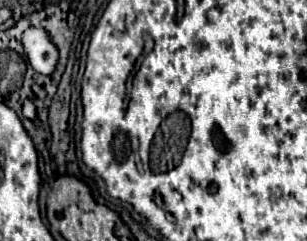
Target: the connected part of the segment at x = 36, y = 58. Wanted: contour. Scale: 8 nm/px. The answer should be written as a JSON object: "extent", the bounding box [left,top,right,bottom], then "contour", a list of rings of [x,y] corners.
{"extent":[21,26,59,76],"contour":[[[31,26],[23,32],[21,44],[25,48],[31,68],[43,76],[51,76],[57,66],[57,60],[59,60],[59,50],[51,42],[49,32],[45,28]]]}

